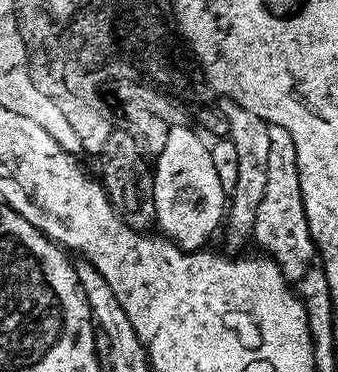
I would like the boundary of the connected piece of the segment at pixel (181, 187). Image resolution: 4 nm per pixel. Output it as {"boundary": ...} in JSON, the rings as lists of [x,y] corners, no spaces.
{"boundary":[[[174,125],[167,135],[167,143],[163,143],[161,154],[155,159],[151,169],[151,213],[162,234],[174,245],[186,251],[197,251],[209,241],[213,232],[220,230],[227,212],[227,191],[219,183],[219,175],[215,175],[215,163],[208,144],[201,142],[202,134],[189,125]]]}

